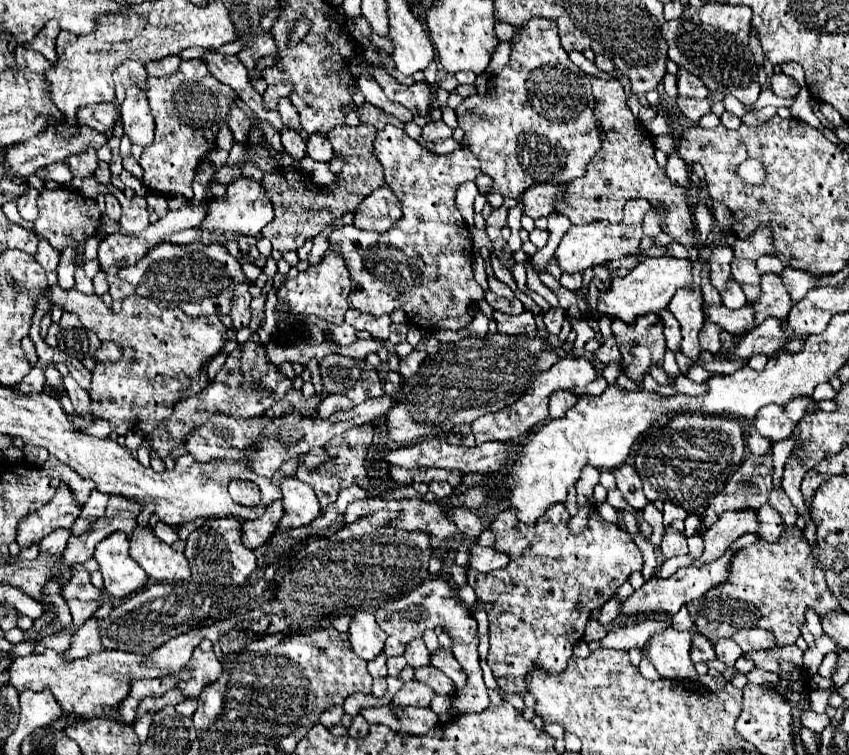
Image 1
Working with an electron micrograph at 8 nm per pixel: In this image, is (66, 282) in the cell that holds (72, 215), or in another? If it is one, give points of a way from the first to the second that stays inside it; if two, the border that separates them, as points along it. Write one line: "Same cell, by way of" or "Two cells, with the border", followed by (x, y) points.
Two cells, with the border (61, 253), (65, 249), (67, 249), (68, 246), (73, 246), (73, 249), (76, 249), (76, 271), (74, 287)

